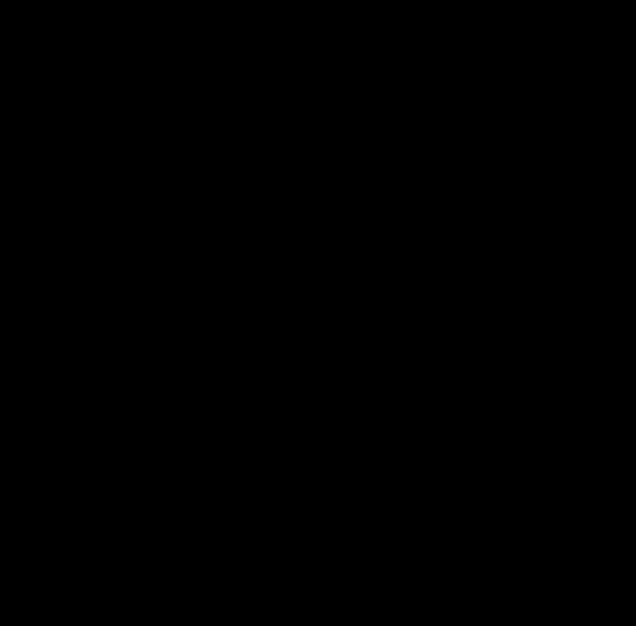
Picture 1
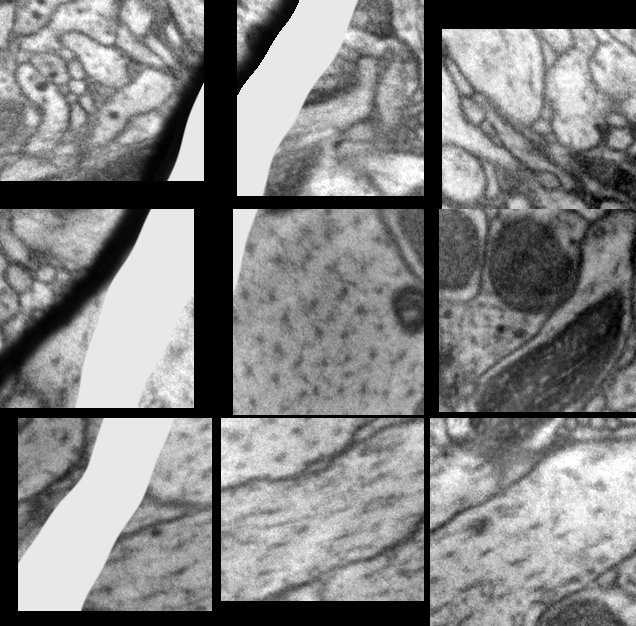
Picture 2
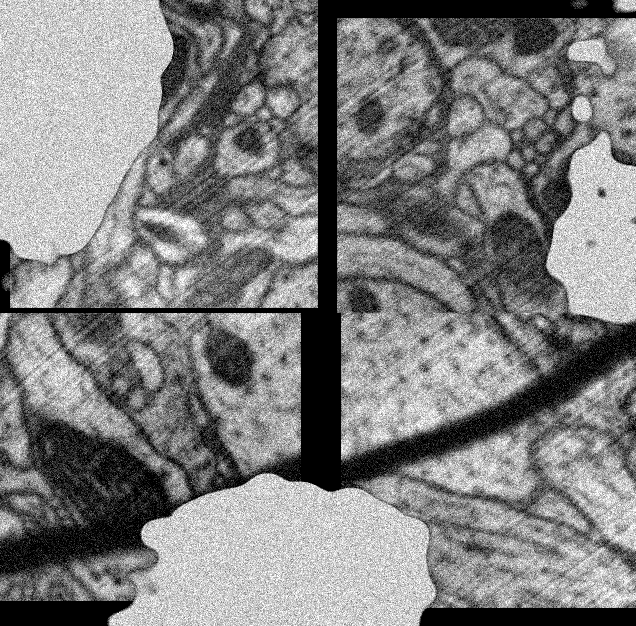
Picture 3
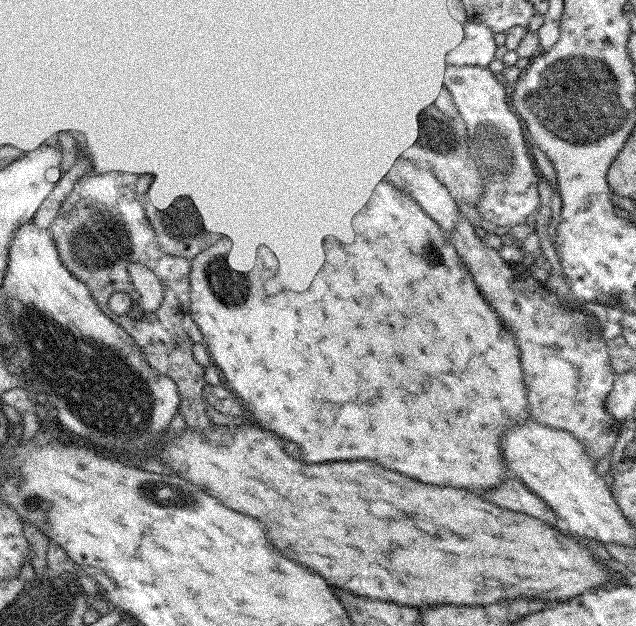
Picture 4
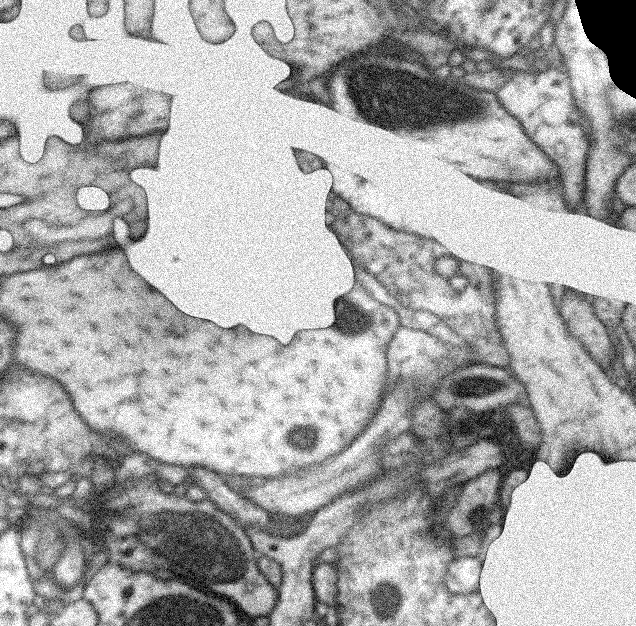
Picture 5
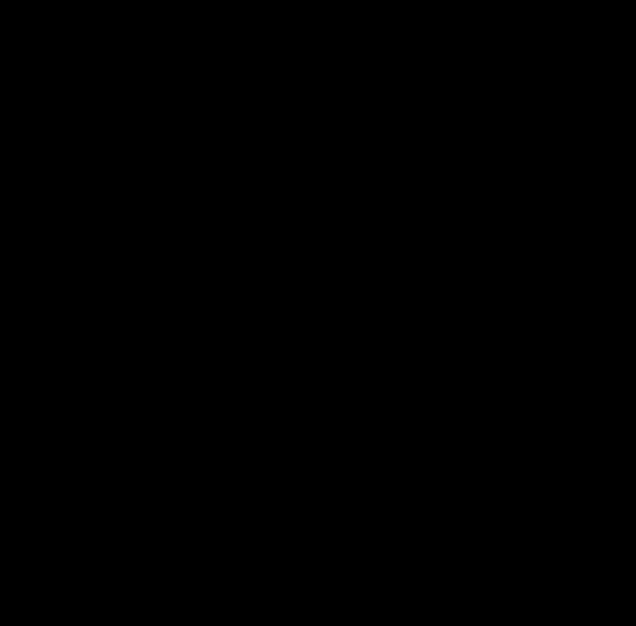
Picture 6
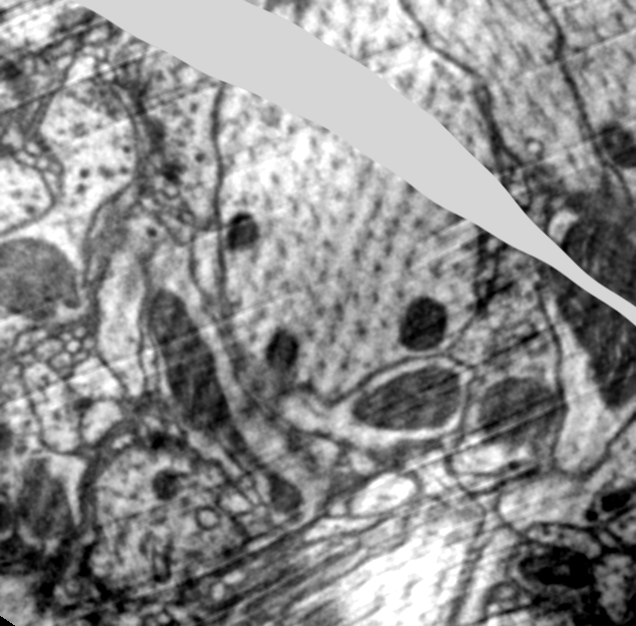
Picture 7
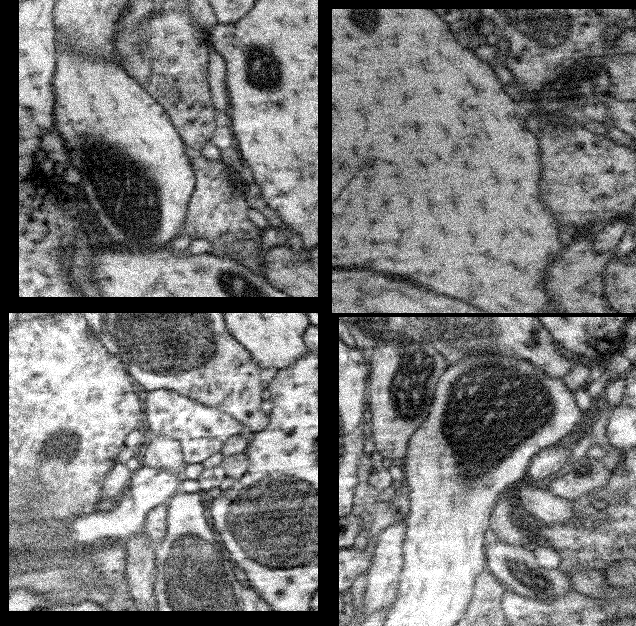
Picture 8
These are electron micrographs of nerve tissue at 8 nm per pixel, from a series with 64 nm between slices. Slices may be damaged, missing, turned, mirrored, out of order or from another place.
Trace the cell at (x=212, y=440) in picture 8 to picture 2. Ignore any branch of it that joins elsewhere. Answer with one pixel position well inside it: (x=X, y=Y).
(x=93, y=15)

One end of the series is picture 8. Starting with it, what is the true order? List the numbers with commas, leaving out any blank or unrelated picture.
8, 5, 3, 4, 7, 2

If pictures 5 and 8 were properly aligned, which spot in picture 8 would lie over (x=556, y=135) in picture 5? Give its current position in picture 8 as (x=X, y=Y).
(x=28, y=48)

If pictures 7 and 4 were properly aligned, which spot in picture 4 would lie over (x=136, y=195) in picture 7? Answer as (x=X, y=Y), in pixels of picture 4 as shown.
(x=536, y=230)

